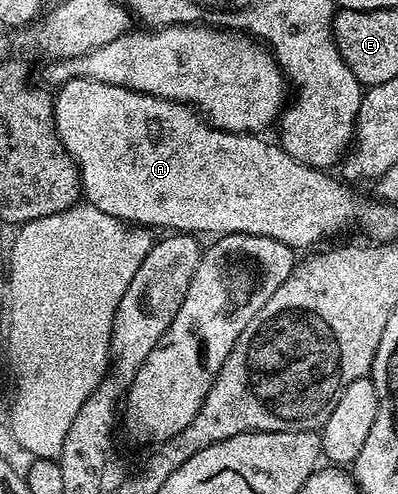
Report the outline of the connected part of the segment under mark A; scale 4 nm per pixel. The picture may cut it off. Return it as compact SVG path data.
M72 77L72 78L71 78L71 80L70 80L70 81L66 81L66 82L65 82L65 83L64 83L64 85L62 85L62 87L61 87L61 88L60 88L60 89L59 89L59 90L58 90L58 92L56 92L56 93L55 93L55 94L54 94L54 97L53 97L53 100L54 100L54 102L55 102L55 130L56 130L56 131L57 131L57 135L58 135L58 136L59 136L59 138L60 138L60 139L61 139L61 143L62 143L62 144L64 144L64 145L66 145L66 146L70 146L70 148L71 148L71 151L72 151L72 152L73 152L73 153L75 153L75 156L76 156L76 157L79 157L79 163L78 163L78 165L77 165L77 166L78 166L78 168L79 168L79 180L80 180L80 182L81 182L81 193L82 193L82 196L83 196L83 197L84 197L84 198L86 198L86 200L87 200L87 201L88 201L88 202L90 202L90 204L92 204L92 205L95 205L95 206L96 206L96 207L97 207L97 208L98 208L98 209L100 209L100 210L101 210L101 211L105 211L105 215L113 215L113 216L114 216L114 217L115 217L115 218L116 218L116 219L117 219L117 220L118 220L118 221L126 221L126 222L128 222L128 223L137 223L137 224L147 224L147 225L149 225L149 226L150 226L150 227L156 227L156 225L160 225L160 227L161 227L161 228L163 228L163 229L167 229L167 230L163 230L163 231L178 231L178 232L179 232L179 233L180 233L180 234L192 234L192 235L202 235L202 234L201 234L201 233L211 233L211 234L210 234L210 235L222 235L222 234L224 234L224 233L252 233L252 234L253 234L253 235L261 235L261 236L262 236L262 237L268 237L268 238L269 238L269 239L277 239L277 240L278 240L278 241L280 241L280 242L281 242L281 243L285 243L285 244L286 244L286 245L289 245L289 246L291 246L291 248L292 248L292 249L294 249L294 250L296 250L296 251L302 251L302 249L307 249L307 248L308 248L308 249L307 249L307 250L310 250L310 249L311 249L311 248L312 248L312 247L315 247L315 246L311 246L311 247L310 247L310 245L315 245L315 244L317 244L317 243L318 243L318 241L323 241L323 240L325 240L325 239L326 239L326 237L335 237L335 236L337 236L337 235L338 235L338 233L339 233L339 232L341 232L341 231L342 231L342 229L347 229L347 228L349 228L349 227L350 227L350 225L351 225L351 224L353 224L353 223L354 223L354 221L355 221L355 216L357 216L357 215L358 215L358 213L359 213L359 209L358 209L358 207L357 207L357 206L355 206L355 193L354 193L354 191L353 191L353 190L351 190L351 189L354 189L354 188L351 188L351 187L348 187L348 186L347 186L347 185L346 185L346 184L344 184L344 182L343 182L343 181L342 181L342 180L339 180L339 179L336 179L336 181L334 181L334 179L333 179L333 178L331 178L331 177L330 177L330 176L331 176L331 175L332 175L332 174L331 174L331 173L330 173L330 172L327 172L327 171L324 171L324 170L321 170L321 169L310 169L310 168L309 168L309 166L307 166L307 165L302 165L302 163L301 163L301 162L299 162L299 161L298 161L298 160L297 160L297 159L293 159L293 158L292 158L292 157L291 157L291 156L289 156L289 154L288 154L288 153L286 153L286 151L284 151L284 149L282 149L282 147L280 147L280 145L278 145L278 144L277 144L277 143L272 143L272 142L271 142L271 145L270 145L270 143L269 143L269 142L267 142L267 141L262 141L262 140L263 140L263 139L264 139L264 138L263 138L263 137L262 137L262 136L259 136L259 135L256 135L256 134L253 134L253 133L230 133L230 132L229 132L229 131L225 131L225 130L224 130L224 129L218 129L218 128L217 128L217 127L213 127L213 126L212 126L212 125L210 125L210 124L209 124L209 123L208 123L208 122L207 122L207 121L206 121L206 120L205 120L205 119L204 119L204 118L203 118L203 117L202 117L202 116L200 116L200 114L199 114L199 113L198 113L198 112L196 112L196 110L195 110L195 109L194 109L194 108L192 108L192 106L190 106L190 105L185 105L185 104L183 104L183 102L182 102L182 101L166 101L166 100L165 100L165 99L161 99L161 98L160 98L160 97L154 97L154 96L153 96L153 95L145 95L145 94L144 94L144 93L138 93L138 92L137 92L137 91L133 91L133 90L132 90L132 89L126 89L126 88L125 88L125 87L119 87L119 86L117 86L117 85L110 85L110 84L109 84L109 83L101 83L101 82L100 82L100 81L94 81L94 80L93 80L93 79L81 79L81 78L80 78L80 77Z

